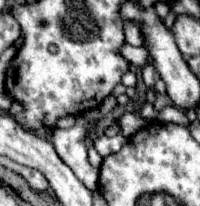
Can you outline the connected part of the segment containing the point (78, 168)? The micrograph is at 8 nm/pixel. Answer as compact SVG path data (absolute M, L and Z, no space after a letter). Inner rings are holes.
M76 116L76 124L72 128L56 128L52 132L52 144L58 152L58 156L72 168L72 172L78 176L78 180L88 188L96 190L98 188L98 170L90 166L88 156L86 156L86 140L88 136L88 124Z

